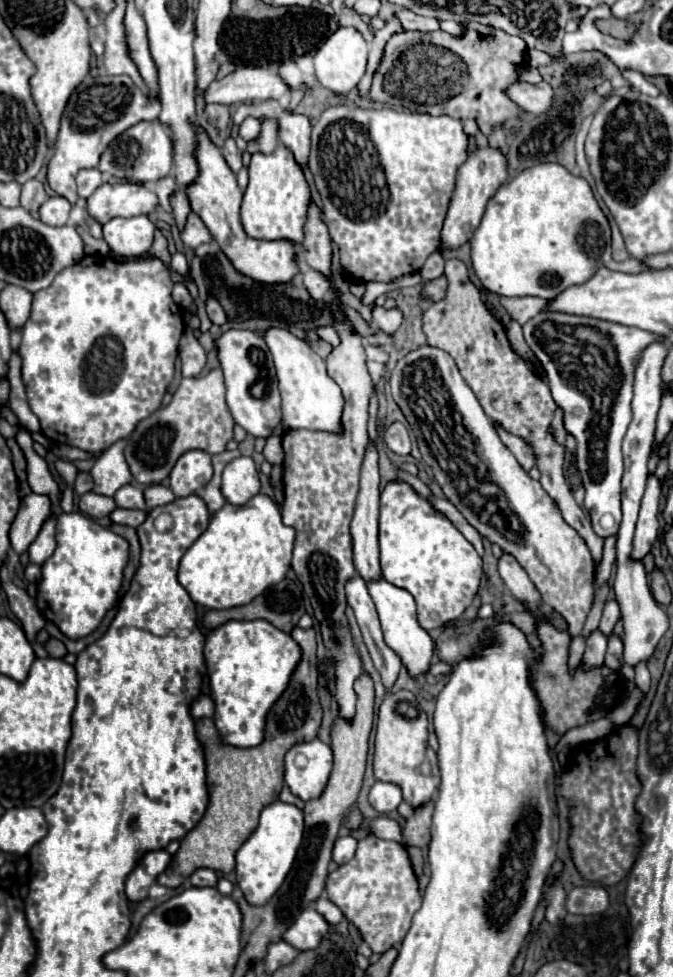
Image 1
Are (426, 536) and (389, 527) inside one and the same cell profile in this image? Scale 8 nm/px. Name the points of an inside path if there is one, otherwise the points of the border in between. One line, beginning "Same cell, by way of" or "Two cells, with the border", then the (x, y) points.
Same cell, by way of (410, 541)

